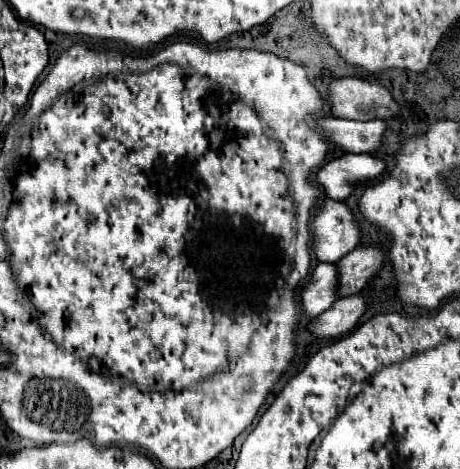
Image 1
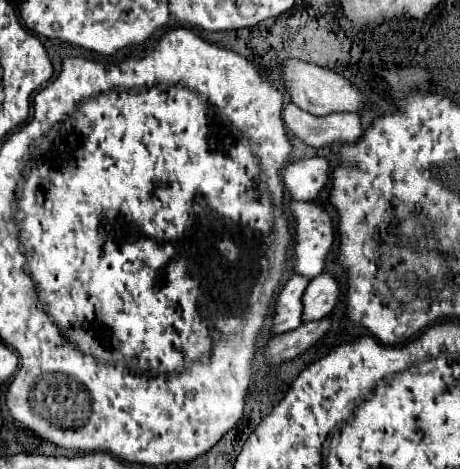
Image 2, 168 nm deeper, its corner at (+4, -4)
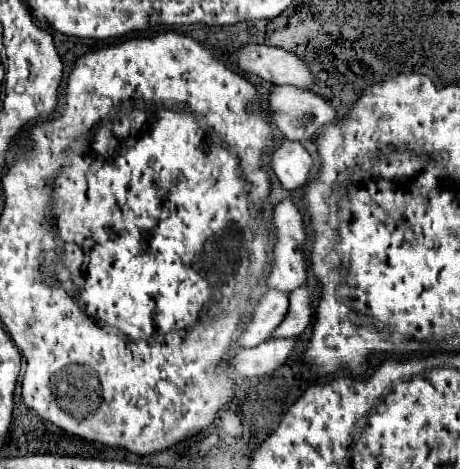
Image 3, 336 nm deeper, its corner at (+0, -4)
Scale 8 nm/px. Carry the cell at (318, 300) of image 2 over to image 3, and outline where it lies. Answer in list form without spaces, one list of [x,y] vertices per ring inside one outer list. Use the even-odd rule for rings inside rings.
[[[299,287],[289,295],[289,311],[285,315],[285,319],[281,321],[281,325],[273,331],[273,335],[269,339],[291,339],[291,337],[299,337],[305,327],[311,323],[311,315],[313,315],[313,307],[311,301],[315,297],[313,289],[307,287]]]

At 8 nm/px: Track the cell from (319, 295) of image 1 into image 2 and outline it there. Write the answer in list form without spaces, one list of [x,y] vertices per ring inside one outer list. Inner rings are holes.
[[[293,275],[283,291],[277,297],[277,309],[273,317],[273,331],[275,333],[287,333],[297,329],[303,323],[303,305],[301,305],[301,295],[305,293],[309,285],[307,277],[297,277]]]

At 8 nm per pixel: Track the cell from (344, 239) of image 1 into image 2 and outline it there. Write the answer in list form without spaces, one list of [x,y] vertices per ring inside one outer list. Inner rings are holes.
[[[293,201],[291,213],[295,217],[295,273],[313,279],[323,273],[333,247],[333,219],[321,205],[307,201]]]

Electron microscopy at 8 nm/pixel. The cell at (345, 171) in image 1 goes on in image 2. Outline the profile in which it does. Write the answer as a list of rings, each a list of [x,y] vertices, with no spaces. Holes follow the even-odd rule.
[[[311,157],[293,161],[283,171],[285,187],[297,201],[313,201],[325,189],[329,179],[329,161],[325,157]]]

